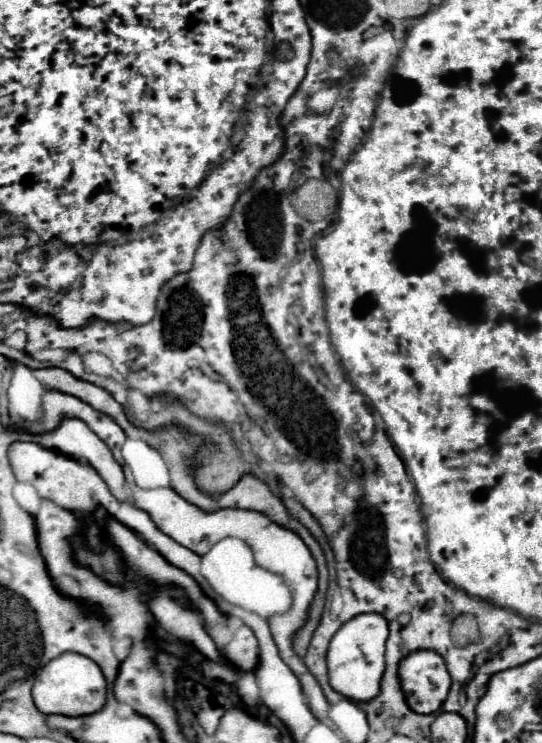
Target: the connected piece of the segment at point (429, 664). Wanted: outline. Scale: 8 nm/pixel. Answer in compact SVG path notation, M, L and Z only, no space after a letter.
M433 650L407 654L399 662L399 680L407 706L417 714L437 712L451 686L445 660Z

